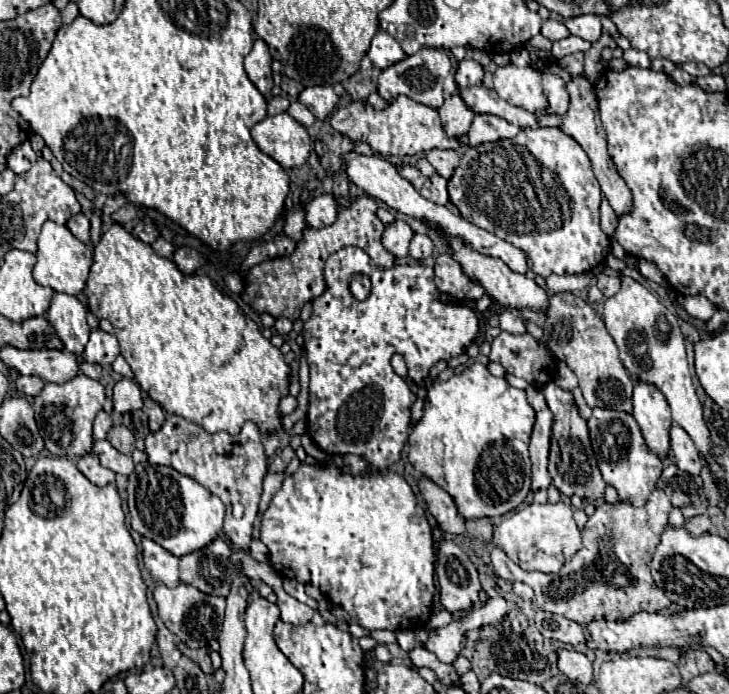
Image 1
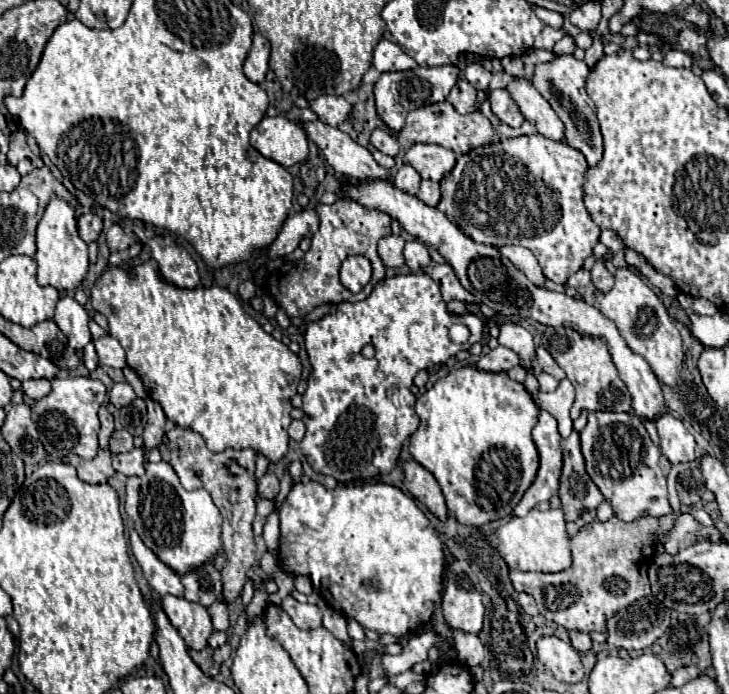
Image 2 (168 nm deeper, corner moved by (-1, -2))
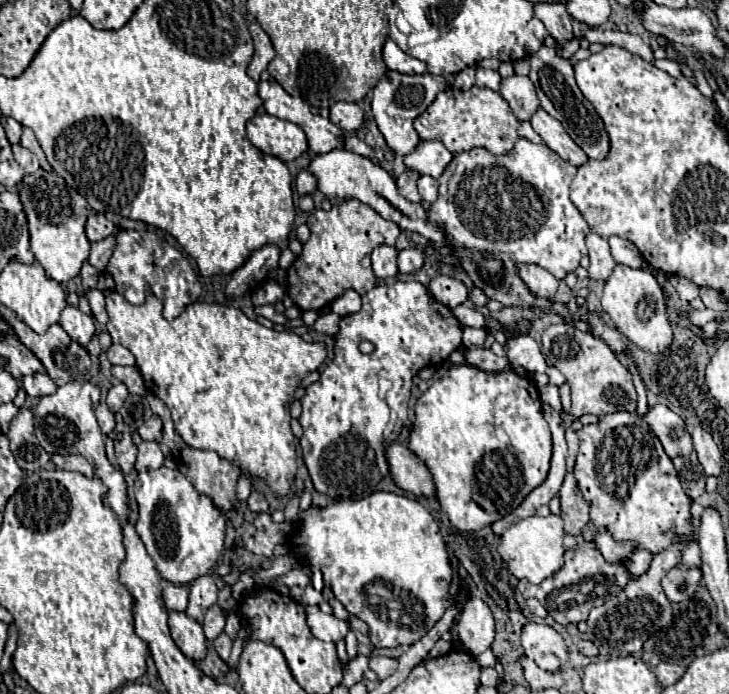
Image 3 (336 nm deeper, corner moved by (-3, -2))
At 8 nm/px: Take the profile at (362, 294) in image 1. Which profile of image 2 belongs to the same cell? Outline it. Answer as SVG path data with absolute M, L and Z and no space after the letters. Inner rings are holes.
M340 197L338 201L344 203L334 203L334 205L316 205L316 213L320 219L318 231L312 235L312 245L310 251L304 253L304 257L296 263L286 263L278 273L270 277L270 287L274 285L274 291L268 291L274 301L286 311L288 317L306 317L312 309L324 305L324 303L344 303L344 301L362 301L386 275L386 267L380 265L380 257L376 253L376 243L390 233L390 223L392 219L386 213L380 213L376 209L366 209L360 207L356 201ZM342 255L362 255L372 263L372 279L358 295L350 293L338 279L338 271L342 265Z

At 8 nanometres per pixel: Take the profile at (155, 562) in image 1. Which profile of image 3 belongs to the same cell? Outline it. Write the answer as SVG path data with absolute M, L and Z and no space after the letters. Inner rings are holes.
M160 579L162 585L162 597L168 609L176 609L176 611L184 611L188 605L188 591L184 585L174 585L166 579Z

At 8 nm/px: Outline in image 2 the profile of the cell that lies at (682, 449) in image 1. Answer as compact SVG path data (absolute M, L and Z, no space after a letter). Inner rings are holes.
M664 413L654 421L654 425L658 429L660 449L670 463L690 463L696 459L696 441L680 419L670 413Z

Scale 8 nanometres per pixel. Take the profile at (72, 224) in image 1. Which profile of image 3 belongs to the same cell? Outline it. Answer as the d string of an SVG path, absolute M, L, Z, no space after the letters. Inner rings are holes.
M92 211L92 213L88 215L88 221L86 221L86 237L88 237L90 243L100 241L100 239L112 235L114 229L116 229L114 223L108 221L104 213Z

